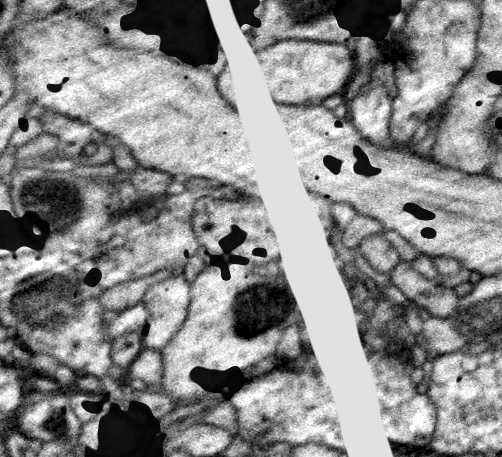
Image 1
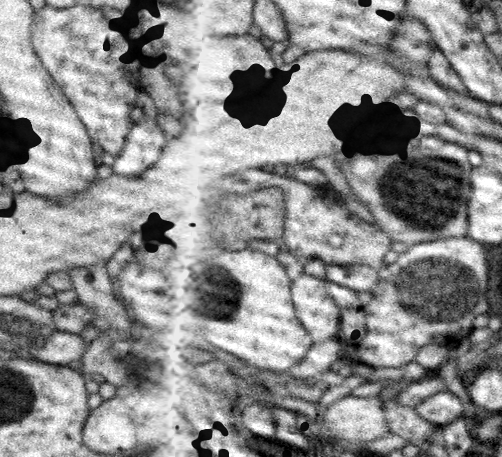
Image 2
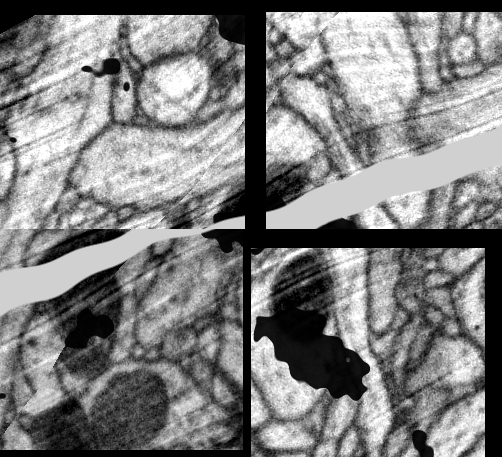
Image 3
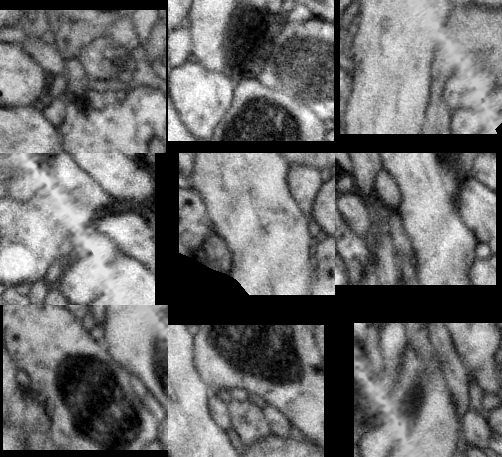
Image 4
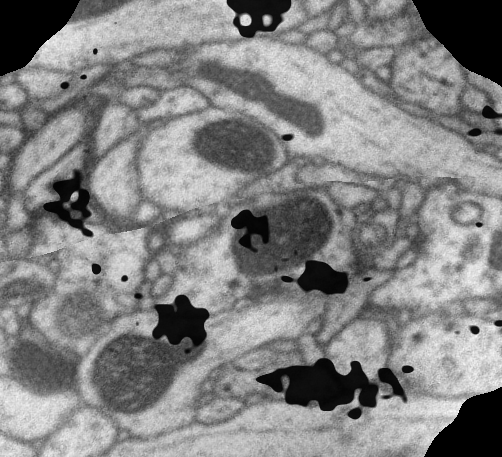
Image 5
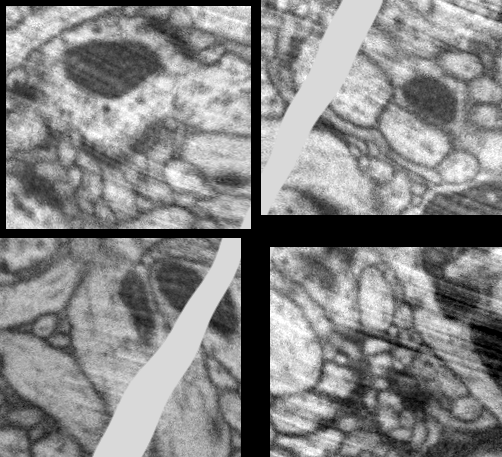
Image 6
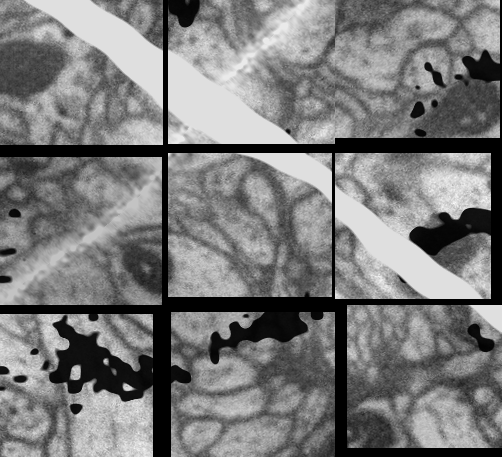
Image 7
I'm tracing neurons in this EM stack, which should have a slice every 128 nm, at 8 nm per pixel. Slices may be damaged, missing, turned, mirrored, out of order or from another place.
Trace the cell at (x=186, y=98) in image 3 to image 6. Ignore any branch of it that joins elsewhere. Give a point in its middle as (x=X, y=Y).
(x=356, y=89)

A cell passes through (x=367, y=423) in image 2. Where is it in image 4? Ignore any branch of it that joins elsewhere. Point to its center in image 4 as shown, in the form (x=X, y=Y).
(x=104, y=160)

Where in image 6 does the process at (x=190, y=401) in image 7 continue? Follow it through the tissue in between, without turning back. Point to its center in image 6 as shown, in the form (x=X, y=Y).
(x=324, y=442)

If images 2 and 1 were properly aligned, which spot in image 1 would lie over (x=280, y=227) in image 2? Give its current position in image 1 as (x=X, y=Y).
(x=203, y=240)

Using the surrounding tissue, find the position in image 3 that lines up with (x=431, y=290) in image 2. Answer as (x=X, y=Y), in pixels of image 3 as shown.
(x=130, y=410)

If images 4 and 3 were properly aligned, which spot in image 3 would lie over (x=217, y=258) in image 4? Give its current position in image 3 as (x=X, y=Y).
(x=38, y=42)

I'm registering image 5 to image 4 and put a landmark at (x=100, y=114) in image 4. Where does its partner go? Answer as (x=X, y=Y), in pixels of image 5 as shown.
(x=425, y=259)

